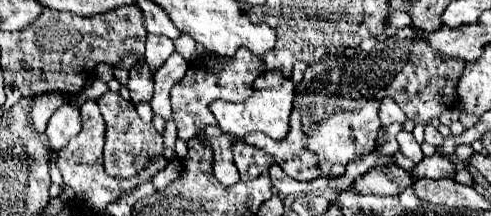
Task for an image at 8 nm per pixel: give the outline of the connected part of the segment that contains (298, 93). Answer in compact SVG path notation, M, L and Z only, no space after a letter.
M405 27L395 37L379 41L369 53L361 51L355 57L339 59L327 57L309 65L303 81L295 89L293 113L285 139L275 141L265 133L249 133L239 139L219 133L219 127L207 127L199 137L213 149L213 175L225 186L240 180L231 153L235 141L263 149L275 159L283 173L297 181L339 177L345 173L345 165L351 159L375 151L377 113L383 97L395 99L407 119L427 125L429 119L439 117L443 109L455 105L455 79L459 79L463 67L463 61L435 55L435 49L431 49L427 41L415 37L413 27Z

